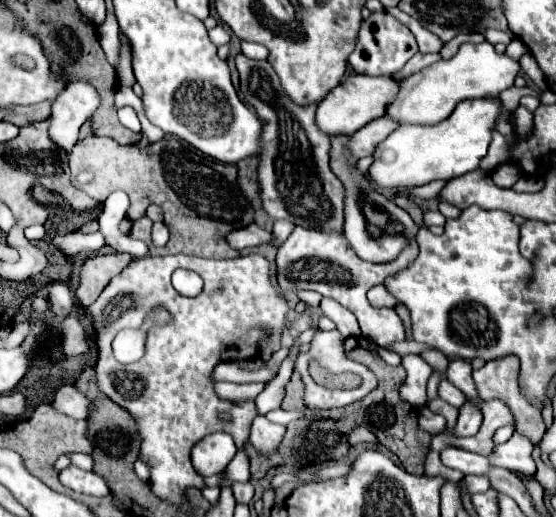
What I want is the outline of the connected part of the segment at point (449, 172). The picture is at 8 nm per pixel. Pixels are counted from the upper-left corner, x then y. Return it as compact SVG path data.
M491 98L463 100L453 114L435 126L399 126L373 154L369 178L379 188L413 188L433 180L451 180L479 168L479 160L487 154L491 142L491 128L499 106Z

